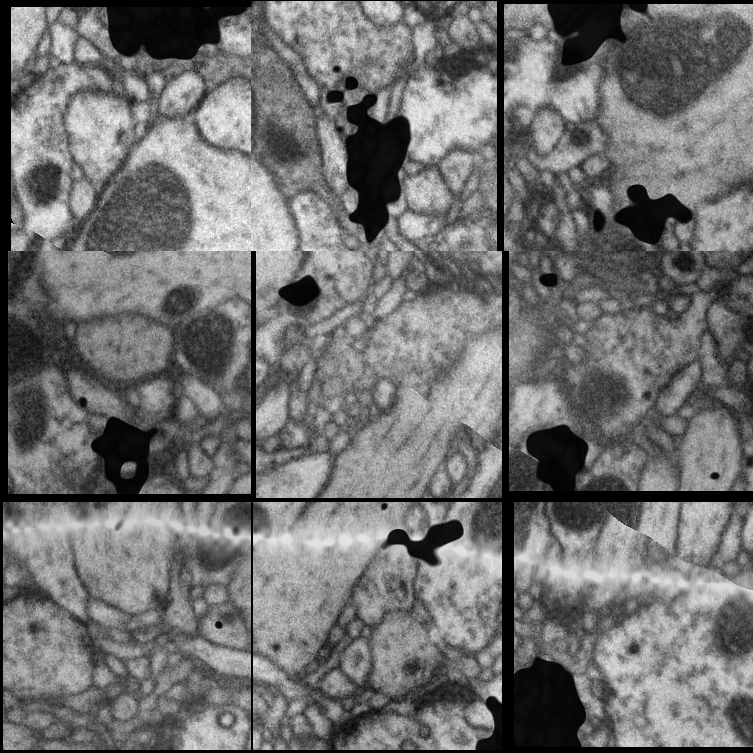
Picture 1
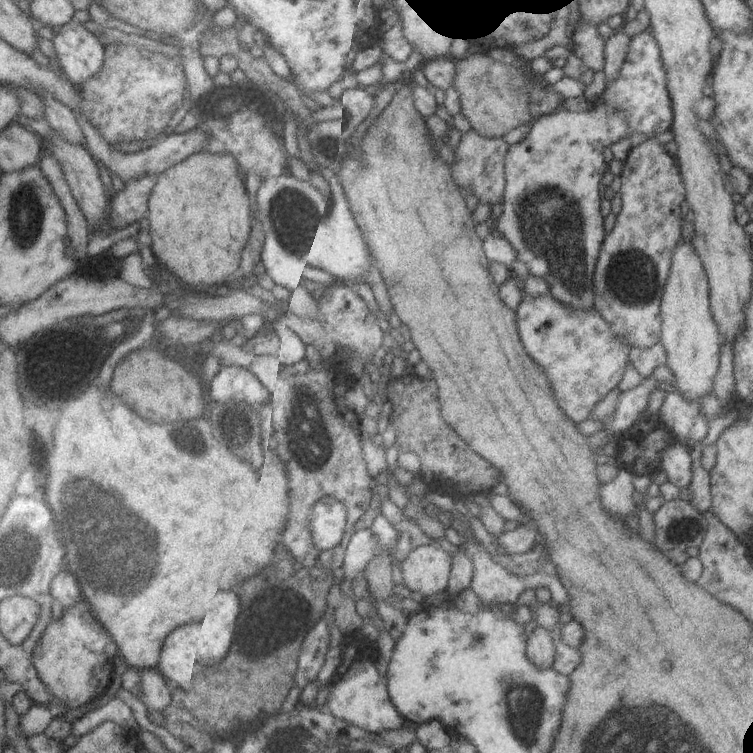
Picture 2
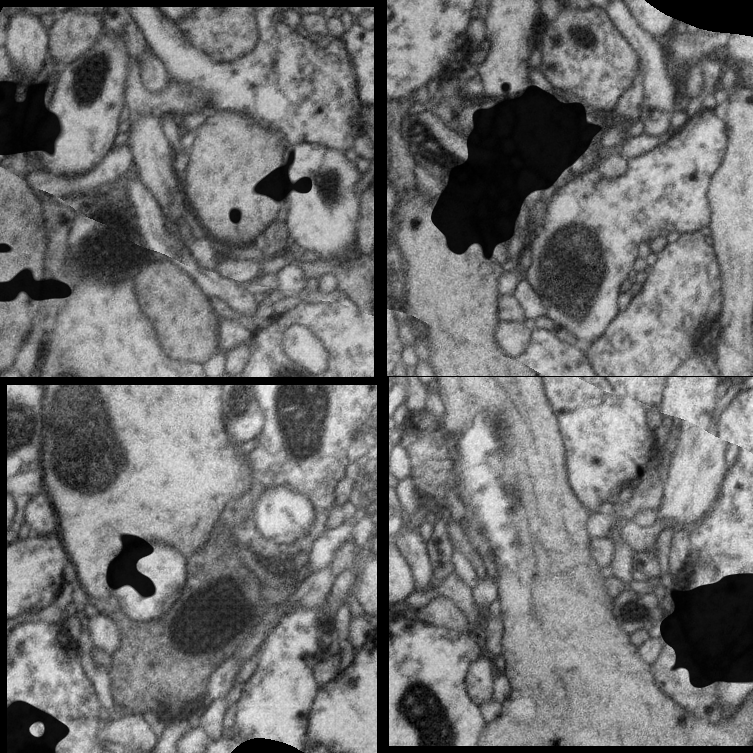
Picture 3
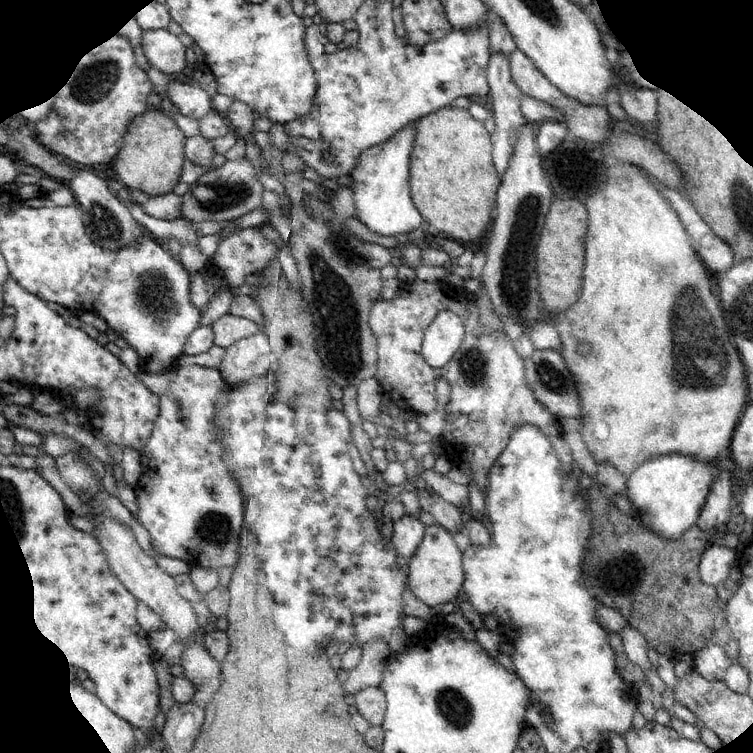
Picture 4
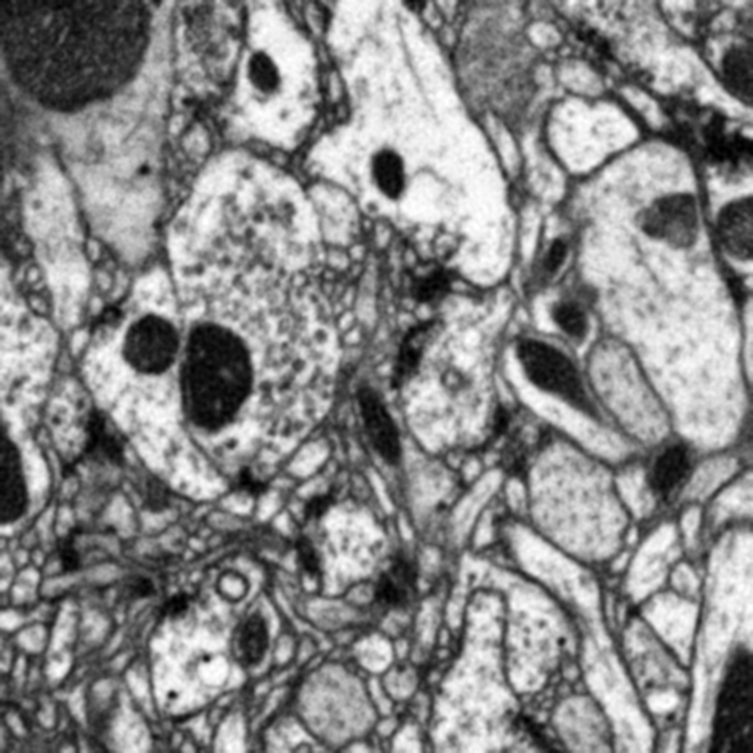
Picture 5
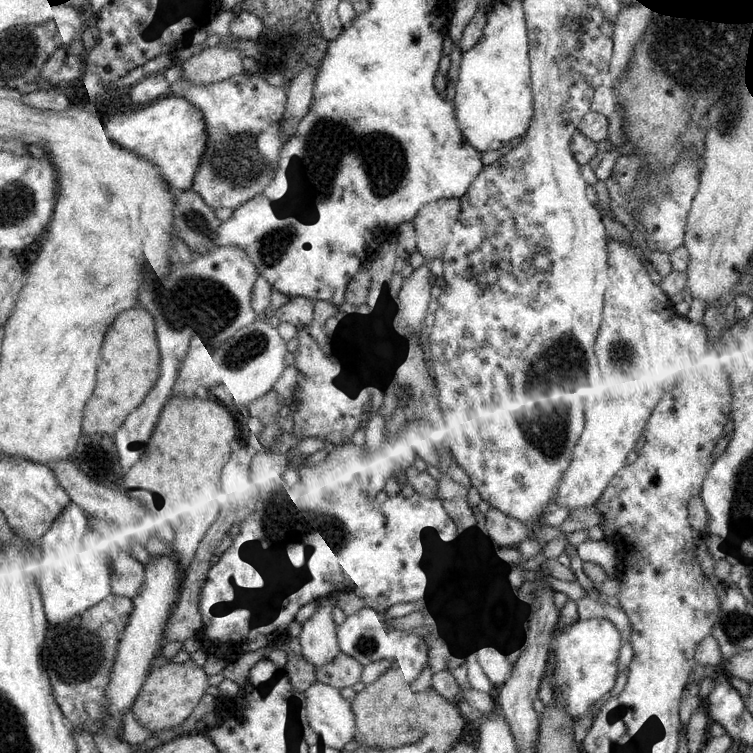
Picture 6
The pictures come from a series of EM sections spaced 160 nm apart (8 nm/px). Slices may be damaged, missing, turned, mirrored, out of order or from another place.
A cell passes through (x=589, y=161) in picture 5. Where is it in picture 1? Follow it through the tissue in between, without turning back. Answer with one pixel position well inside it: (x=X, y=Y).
(x=236, y=117)

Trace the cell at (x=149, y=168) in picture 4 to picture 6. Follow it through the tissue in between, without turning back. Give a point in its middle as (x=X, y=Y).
(x=394, y=711)

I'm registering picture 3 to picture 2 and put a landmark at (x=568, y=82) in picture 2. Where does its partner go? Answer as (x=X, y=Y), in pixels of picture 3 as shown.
(x=632, y=155)

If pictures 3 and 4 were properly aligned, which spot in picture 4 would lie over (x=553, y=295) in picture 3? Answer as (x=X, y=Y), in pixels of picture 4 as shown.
(x=185, y=333)

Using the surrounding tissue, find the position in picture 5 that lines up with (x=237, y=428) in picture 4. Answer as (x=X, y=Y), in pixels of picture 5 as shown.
(x=233, y=413)

